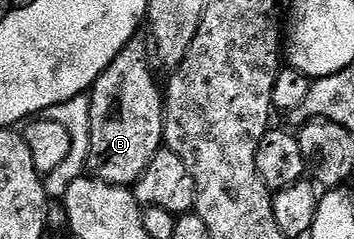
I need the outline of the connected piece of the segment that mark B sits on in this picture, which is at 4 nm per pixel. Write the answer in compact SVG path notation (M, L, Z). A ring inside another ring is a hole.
M141 39L128 41L99 75L88 94L91 143L85 164L88 176L108 185L136 185L153 156L163 148L165 98L153 78L151 49Z

